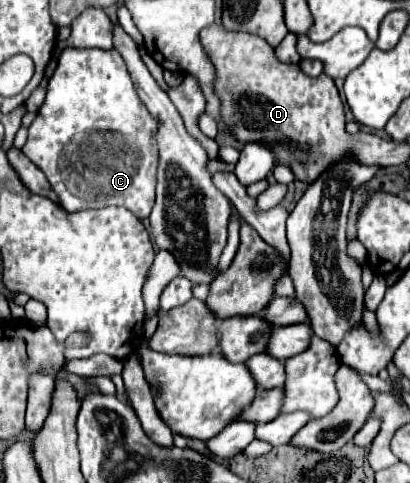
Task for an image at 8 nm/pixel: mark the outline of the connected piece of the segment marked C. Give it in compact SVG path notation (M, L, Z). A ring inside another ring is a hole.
M65 48L59 56L57 62L57 70L53 72L53 76L49 78L49 86L47 86L47 96L45 102L41 104L37 118L33 120L33 124L29 126L29 138L23 146L23 154L47 176L47 180L51 182L53 190L57 190L61 206L67 212L79 212L79 210L87 210L87 208L103 208L103 206L125 206L127 210L131 210L139 220L147 218L151 214L153 202L155 202L155 184L157 184L157 162L159 162L159 150L157 150L157 140L155 140L155 132L157 132L157 122L155 118L149 114L149 110L145 108L145 104L139 100L137 90L131 82L131 76L125 68L125 62L121 58L121 54L117 50L99 50L99 48L89 48L89 50L79 50L79 48Z

